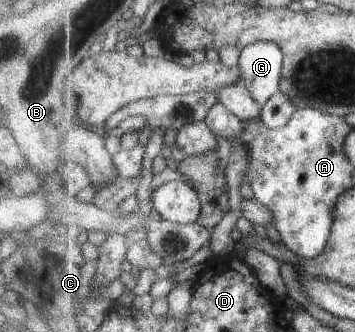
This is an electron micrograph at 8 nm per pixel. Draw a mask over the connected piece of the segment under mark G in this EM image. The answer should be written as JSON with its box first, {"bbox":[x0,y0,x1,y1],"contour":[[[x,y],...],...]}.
{"bbox":[239,40,283,109],"contour":[[[259,40],[241,50],[239,56],[239,69],[241,69],[241,81],[239,85],[247,87],[253,97],[263,105],[261,109],[269,103],[269,99],[280,90],[282,80],[283,51],[275,43]]]}

